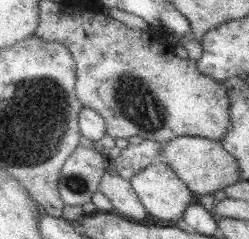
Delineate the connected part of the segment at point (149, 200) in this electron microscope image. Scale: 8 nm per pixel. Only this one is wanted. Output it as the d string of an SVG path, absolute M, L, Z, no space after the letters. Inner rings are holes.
M163 160L145 167L130 180L145 210L164 221L180 219L185 209L197 202L195 193Z

